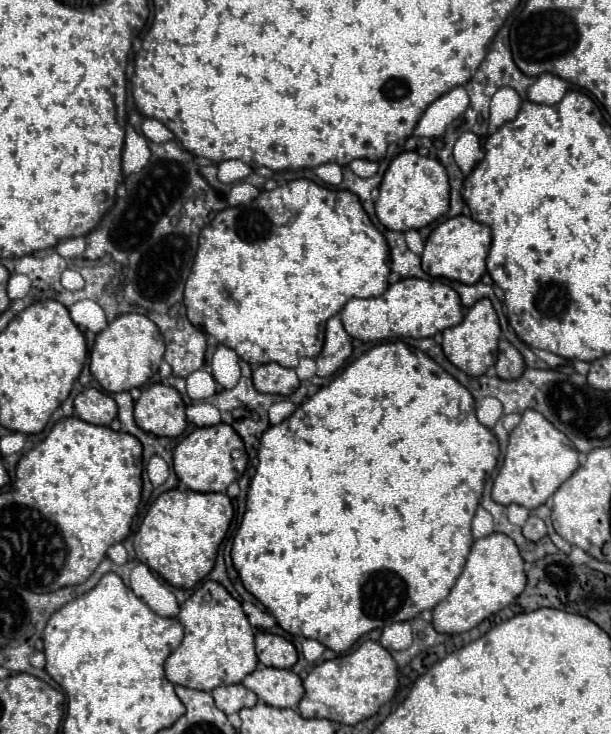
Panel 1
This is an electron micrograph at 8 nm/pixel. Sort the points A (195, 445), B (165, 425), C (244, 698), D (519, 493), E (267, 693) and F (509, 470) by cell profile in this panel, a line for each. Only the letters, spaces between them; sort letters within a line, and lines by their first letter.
A
B
C
D F
E

